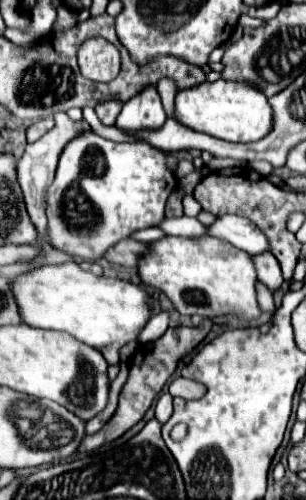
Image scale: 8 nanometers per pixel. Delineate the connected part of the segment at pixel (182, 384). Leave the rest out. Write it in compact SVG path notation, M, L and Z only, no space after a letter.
M175 378L169 384L169 392L171 396L181 396L185 400L195 400L201 398L205 394L205 386L195 382L195 380L187 380L187 378Z

